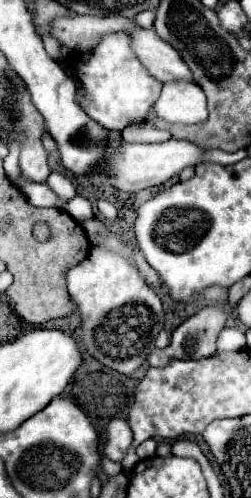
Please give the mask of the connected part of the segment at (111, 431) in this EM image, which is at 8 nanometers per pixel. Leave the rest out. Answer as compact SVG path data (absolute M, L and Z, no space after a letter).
M111 419L111 423L107 425L107 443L103 453L111 461L121 463L131 443L133 443L133 431L129 429L129 423L125 419Z

